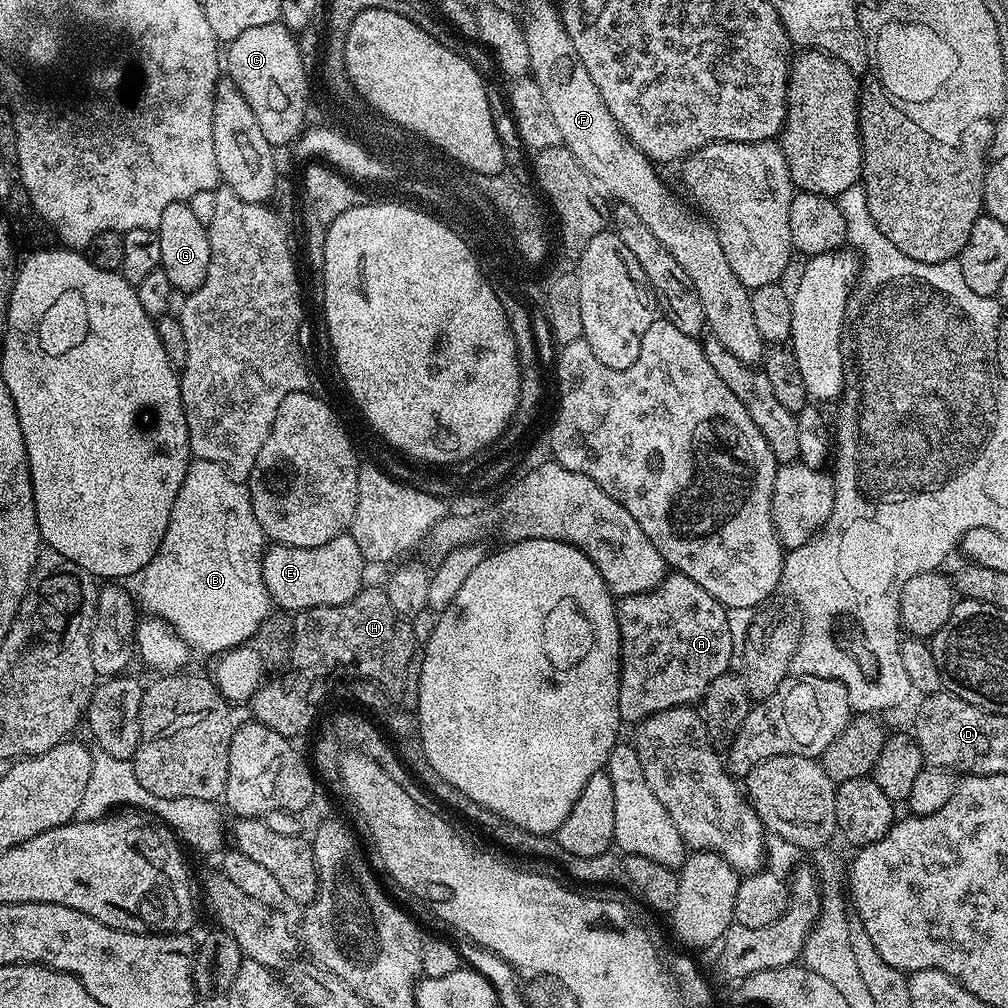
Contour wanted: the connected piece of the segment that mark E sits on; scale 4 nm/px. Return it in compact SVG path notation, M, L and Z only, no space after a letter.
M350 534L330 538L322 546L295 548L285 544L272 544L264 553L262 578L266 582L268 597L277 609L289 614L303 612L305 608L342 606L350 602L365 587L366 561L358 542Z

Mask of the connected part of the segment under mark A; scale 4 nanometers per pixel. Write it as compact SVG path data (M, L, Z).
M673 571L654 590L619 597L616 621L620 635L618 710L625 725L635 726L662 710L703 701L710 682L729 671L734 643L729 609L706 594L694 578Z

